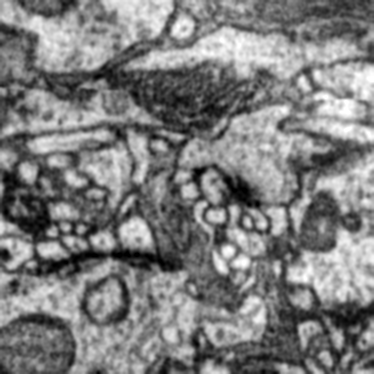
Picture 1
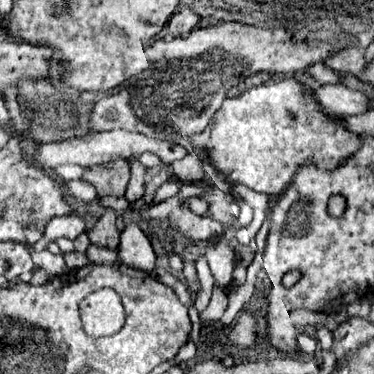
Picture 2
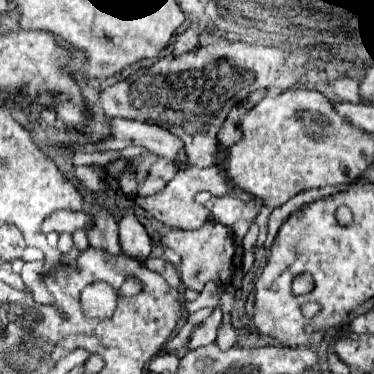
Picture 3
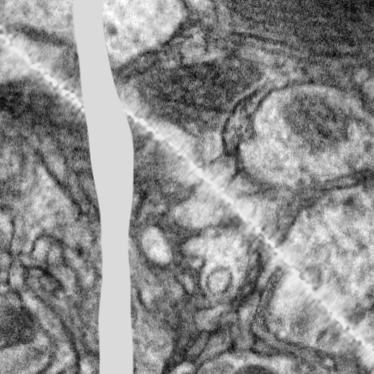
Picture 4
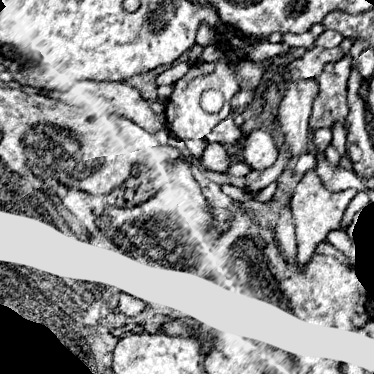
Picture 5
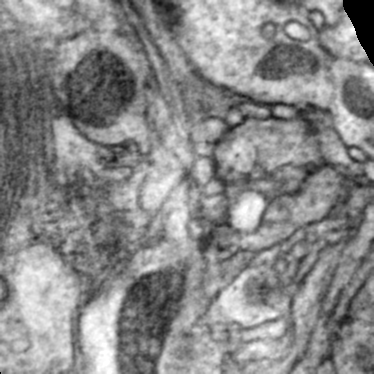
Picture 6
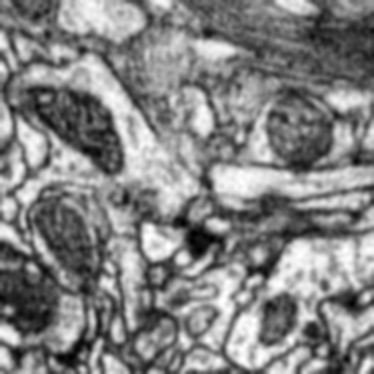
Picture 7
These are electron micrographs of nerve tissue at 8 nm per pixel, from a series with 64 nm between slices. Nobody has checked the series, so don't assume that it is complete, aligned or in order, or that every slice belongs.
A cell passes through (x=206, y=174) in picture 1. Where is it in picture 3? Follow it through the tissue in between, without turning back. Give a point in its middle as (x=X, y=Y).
(x=227, y=209)

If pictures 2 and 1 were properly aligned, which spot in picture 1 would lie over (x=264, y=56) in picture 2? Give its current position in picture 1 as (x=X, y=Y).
(x=260, y=67)

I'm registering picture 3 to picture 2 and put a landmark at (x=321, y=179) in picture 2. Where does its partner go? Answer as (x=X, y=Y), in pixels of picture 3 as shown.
(x=327, y=191)

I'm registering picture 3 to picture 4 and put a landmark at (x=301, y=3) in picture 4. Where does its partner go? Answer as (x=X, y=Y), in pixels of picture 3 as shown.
(x=295, y=9)

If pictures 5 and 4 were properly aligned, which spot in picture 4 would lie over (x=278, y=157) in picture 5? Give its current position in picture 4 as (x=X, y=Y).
(x=141, y=246)

